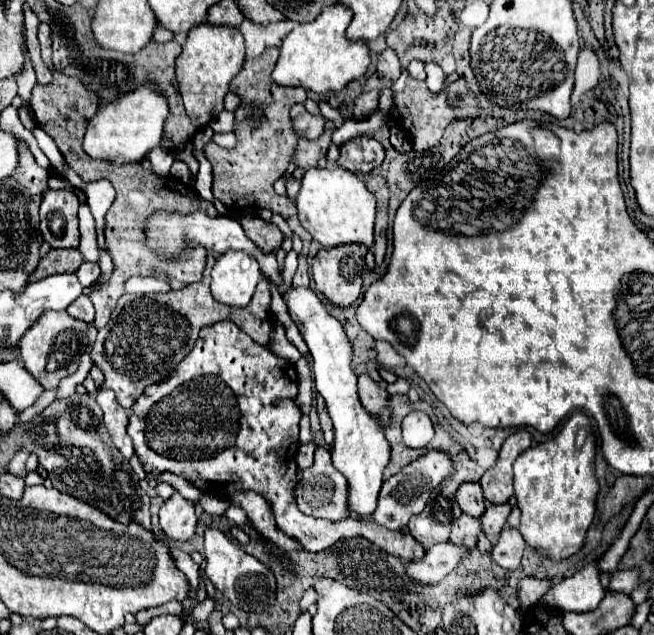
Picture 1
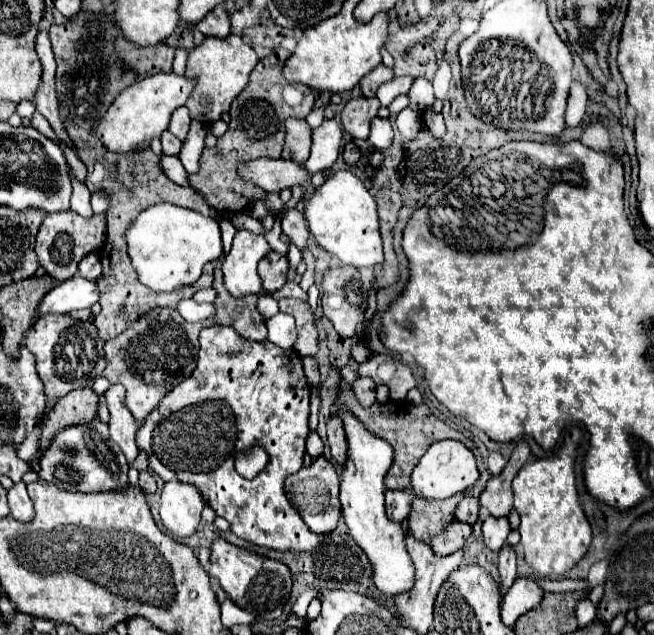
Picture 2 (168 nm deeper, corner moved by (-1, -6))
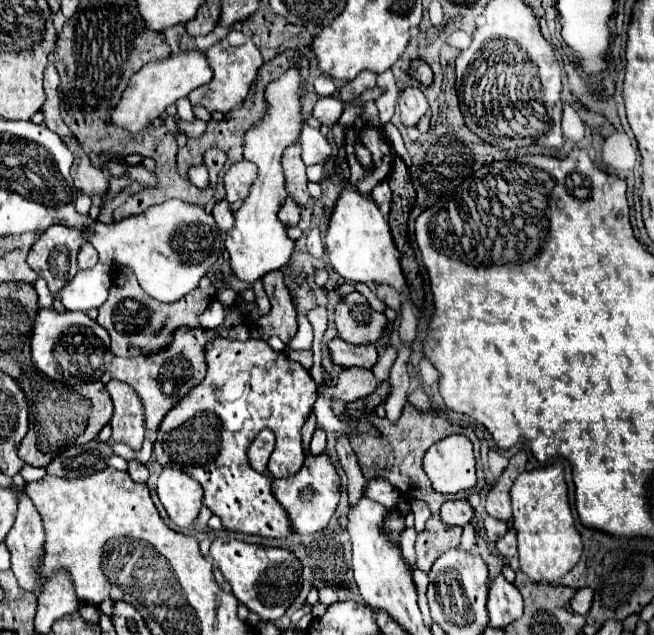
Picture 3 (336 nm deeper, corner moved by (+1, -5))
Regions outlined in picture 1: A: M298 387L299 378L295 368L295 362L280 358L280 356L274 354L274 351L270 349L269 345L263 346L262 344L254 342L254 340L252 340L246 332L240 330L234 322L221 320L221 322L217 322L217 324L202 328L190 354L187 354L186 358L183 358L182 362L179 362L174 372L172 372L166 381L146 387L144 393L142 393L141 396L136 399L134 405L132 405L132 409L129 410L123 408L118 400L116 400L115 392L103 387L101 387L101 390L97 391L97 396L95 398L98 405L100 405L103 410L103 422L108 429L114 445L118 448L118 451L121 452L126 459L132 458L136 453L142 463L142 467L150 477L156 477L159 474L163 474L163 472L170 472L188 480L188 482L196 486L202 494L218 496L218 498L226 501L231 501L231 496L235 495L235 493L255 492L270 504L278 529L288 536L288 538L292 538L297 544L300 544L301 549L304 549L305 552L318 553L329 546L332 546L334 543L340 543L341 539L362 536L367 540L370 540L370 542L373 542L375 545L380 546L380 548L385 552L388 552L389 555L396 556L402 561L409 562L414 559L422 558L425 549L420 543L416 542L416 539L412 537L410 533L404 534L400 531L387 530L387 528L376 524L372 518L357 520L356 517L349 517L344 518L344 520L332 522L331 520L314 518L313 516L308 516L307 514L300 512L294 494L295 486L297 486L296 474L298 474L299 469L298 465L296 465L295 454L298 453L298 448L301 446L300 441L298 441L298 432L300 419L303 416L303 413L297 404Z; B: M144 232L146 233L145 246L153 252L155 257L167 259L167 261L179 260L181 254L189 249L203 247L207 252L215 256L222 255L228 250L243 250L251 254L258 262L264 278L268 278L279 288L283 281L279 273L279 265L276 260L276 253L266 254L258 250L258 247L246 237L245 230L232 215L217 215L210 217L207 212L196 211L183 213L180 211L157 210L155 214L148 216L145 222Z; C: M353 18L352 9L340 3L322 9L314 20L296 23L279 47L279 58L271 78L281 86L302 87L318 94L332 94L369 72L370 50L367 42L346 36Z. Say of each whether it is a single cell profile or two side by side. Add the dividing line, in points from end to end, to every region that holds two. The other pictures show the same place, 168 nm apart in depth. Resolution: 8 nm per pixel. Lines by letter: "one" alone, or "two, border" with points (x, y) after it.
A: two, border (130, 410), (126, 432), (135, 452)
B: one
C: one

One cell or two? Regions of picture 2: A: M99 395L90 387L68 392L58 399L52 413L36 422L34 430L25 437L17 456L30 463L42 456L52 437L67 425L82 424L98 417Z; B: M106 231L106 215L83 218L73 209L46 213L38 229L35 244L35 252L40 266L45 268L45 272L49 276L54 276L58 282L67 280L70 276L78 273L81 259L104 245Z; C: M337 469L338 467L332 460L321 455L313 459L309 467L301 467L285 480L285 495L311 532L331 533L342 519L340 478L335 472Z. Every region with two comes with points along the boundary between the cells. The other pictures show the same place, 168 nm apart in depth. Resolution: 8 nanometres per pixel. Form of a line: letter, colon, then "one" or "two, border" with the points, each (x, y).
A: two, border (42, 421), (38, 439), (40, 455)
B: one
C: one

